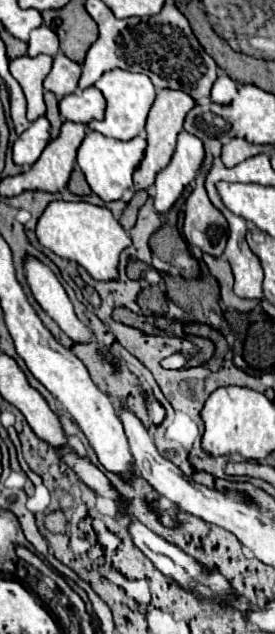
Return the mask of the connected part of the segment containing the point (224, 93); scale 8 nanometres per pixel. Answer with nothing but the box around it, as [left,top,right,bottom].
[210,70,238,104]

